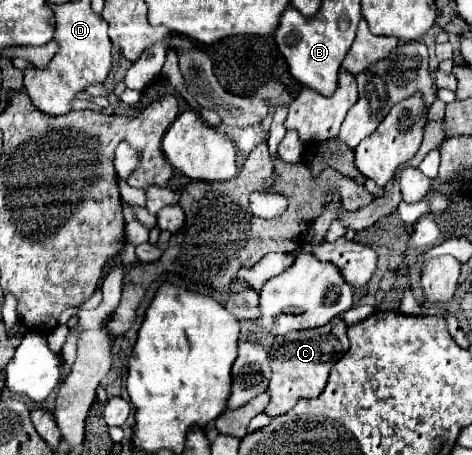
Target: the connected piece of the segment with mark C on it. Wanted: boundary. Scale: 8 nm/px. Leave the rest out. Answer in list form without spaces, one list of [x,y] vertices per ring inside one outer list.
[[[334,317],[326,327],[304,329],[290,333],[286,337],[278,337],[270,349],[272,359],[272,379],[268,385],[270,403],[266,407],[266,415],[278,417],[288,413],[298,399],[314,399],[326,387],[330,369],[336,359],[340,359],[350,347],[346,335],[346,321],[342,317]]]

